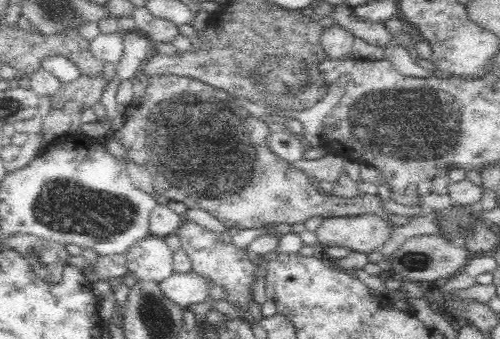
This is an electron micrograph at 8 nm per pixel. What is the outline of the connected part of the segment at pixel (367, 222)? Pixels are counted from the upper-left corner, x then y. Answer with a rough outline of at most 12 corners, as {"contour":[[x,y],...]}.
{"contour":[[374,216],[325,218],[315,231],[324,249],[382,250],[394,228]]}

